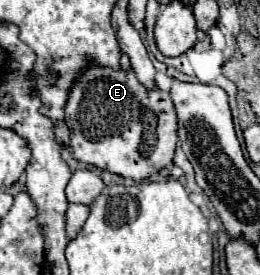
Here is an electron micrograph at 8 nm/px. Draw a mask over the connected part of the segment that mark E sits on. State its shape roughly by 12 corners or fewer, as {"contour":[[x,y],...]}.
{"contour":[[89,68],[65,122],[75,160],[141,182],[171,164],[169,92]]}

